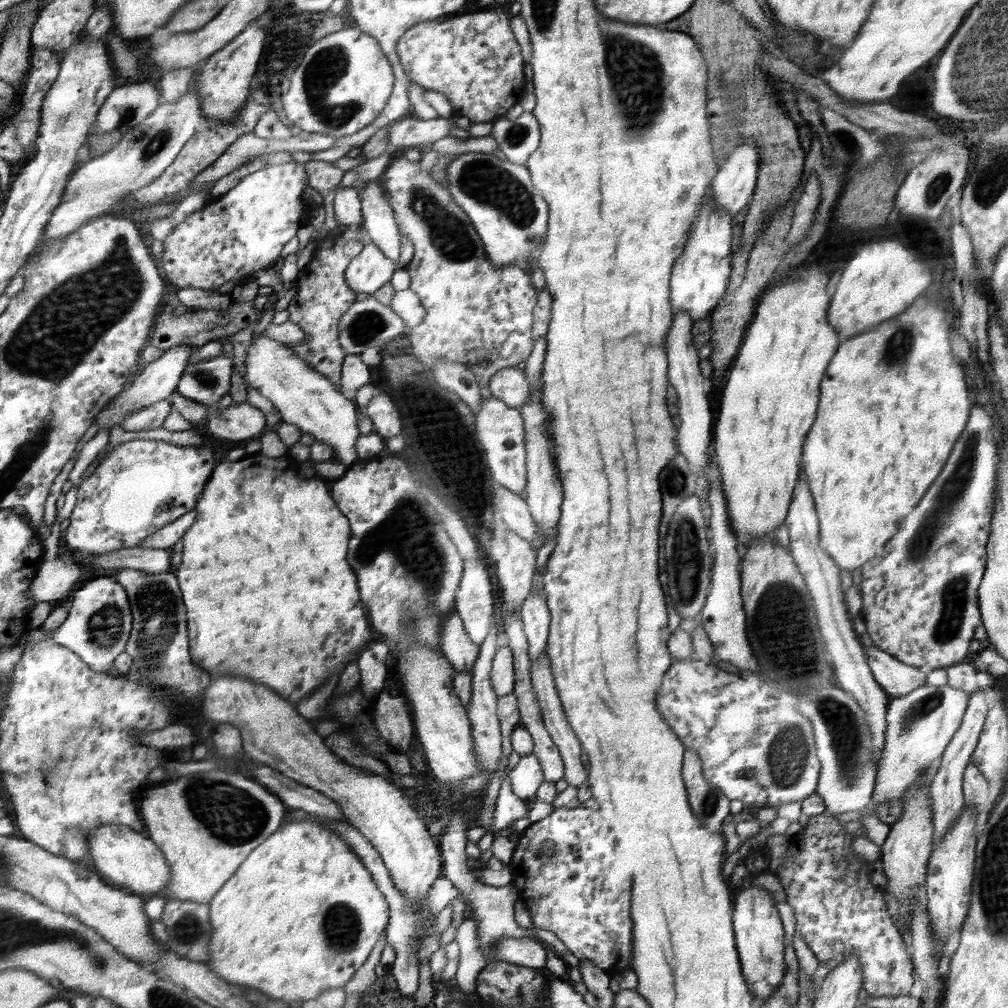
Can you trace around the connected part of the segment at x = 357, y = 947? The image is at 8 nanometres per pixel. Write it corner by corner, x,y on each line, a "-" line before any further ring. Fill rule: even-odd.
309,818
298,822
286,821
279,830
280,832
275,832
276,836
267,838
268,842
260,843
252,851
252,856
247,856
248,864
244,864
244,868
240,868
234,878
222,887
219,894
215,896
215,900
212,900
212,925
216,928
216,934
211,943
212,960
208,964
220,974
220,977
232,984
252,986
254,990
260,990
266,996
272,996
272,999
303,1002
315,999
329,988
344,987
346,982
352,980
354,972
368,960
374,944
380,940
384,928
388,926
388,904
382,892
378,890
371,872
362,864
361,858
331,828
327,826
324,828
319,820

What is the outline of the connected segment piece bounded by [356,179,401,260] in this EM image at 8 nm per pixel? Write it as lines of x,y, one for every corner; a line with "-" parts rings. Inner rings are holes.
375,179
356,188
356,192
362,198
362,227
368,233
367,239
378,244
392,260
397,260
401,253
400,233
385,188

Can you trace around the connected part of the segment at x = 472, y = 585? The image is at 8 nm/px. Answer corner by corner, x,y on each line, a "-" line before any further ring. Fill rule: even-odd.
480,560
466,562
462,576
455,609
470,640
480,646
494,623
492,584
487,568

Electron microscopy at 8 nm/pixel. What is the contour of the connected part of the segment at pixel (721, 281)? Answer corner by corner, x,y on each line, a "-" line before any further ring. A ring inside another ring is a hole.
711,187
707,188
696,223
684,247
683,255
672,267
671,272
671,312
684,310
693,321
711,316
720,301
728,293
727,284
730,268
730,246
732,246
732,218
726,208
719,208
714,201

